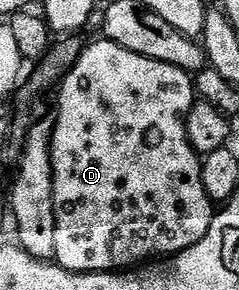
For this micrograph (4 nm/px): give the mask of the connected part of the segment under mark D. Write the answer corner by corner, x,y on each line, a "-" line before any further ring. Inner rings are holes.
99,38
99,41
97,41
96,44
91,44
88,48
86,45
86,47
80,51
77,62
71,67
70,72
63,77
58,92
59,113
54,113
53,116
55,129
53,130
53,142
51,143
51,161
53,162
53,202
55,203
55,214
57,216
57,254
55,255
54,263
59,264
62,268
69,270
70,272
118,272
120,270
131,270
136,266
146,265
148,262
154,261
156,258
173,257
177,253
186,250
189,246
201,242
201,238
205,238
205,234
211,225
213,201
206,192
205,183
202,181
203,160
199,153
193,150
193,146
187,137
187,115
189,114
189,110
197,102
197,93
192,73
181,70
177,66
169,66
165,62
157,62
153,58
145,58
141,54
133,54
133,50
125,50
121,46
114,44
112,40

